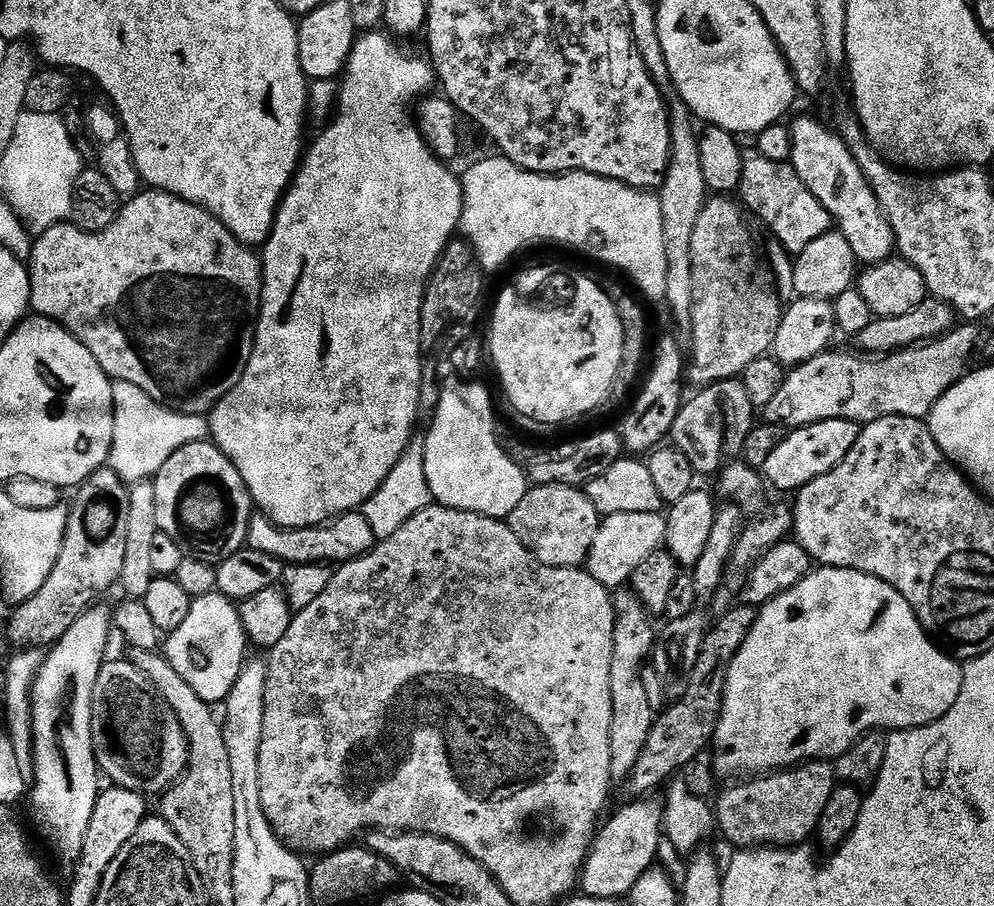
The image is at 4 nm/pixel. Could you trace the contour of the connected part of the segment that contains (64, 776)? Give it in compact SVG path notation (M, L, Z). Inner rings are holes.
M93 606L87 612L82 613L78 618L78 622L74 622L74 626L70 626L70 630L66 630L66 634L62 634L62 638L57 640L55 644L47 649L44 657L44 664L40 667L40 672L36 675L36 681L32 687L32 765L34 766L34 778L30 782L30 800L32 796L32 812L36 815L36 824L40 827L40 832L44 835L44 840L50 847L56 851L56 856L62 863L68 866L75 865L82 854L82 844L86 842L86 830L90 830L90 814L94 814L94 806L96 799L100 797L102 791L102 773L99 764L96 763L96 755L94 754L94 738L92 737L92 699L94 698L94 686L98 674L102 670L102 666L106 662L104 651L108 648L108 635L113 635L114 625L112 623L112 612L109 609L100 608L101 606Z

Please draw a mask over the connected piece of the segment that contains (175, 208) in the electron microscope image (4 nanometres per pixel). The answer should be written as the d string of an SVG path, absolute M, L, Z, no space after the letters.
M141 190L121 207L120 213L116 215L116 221L101 232L84 232L75 224L65 222L43 229L35 237L32 254L26 261L32 299L30 308L37 317L55 320L75 340L82 342L82 346L86 346L86 350L94 354L98 366L102 366L102 370L113 381L130 382L138 386L138 390L150 394L150 398L177 410L204 414L223 396L230 394L234 386L238 386L250 362L256 337L256 319L260 316L260 295L264 289L262 260L257 253L255 256L252 252L255 251L249 245L241 244L237 236L214 213L206 211L202 206L192 204L188 200L183 200L181 196L169 192Z

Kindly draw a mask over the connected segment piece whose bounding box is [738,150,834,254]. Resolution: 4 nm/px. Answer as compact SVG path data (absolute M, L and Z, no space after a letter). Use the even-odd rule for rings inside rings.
M755 150L744 152L742 166L742 182L738 189L738 200L749 213L752 212L777 236L785 252L798 254L814 242L814 238L822 238L822 234L833 231L832 215L810 194L806 182L798 178L791 163L783 164L766 158L766 154Z

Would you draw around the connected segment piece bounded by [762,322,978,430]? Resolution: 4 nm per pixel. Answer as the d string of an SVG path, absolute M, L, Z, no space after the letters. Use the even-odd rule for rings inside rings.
M972 322L962 324L934 340L926 340L922 344L914 344L910 348L900 348L897 352L887 354L873 354L863 350L819 352L815 358L807 360L805 364L795 365L785 375L778 394L774 394L772 401L762 409L763 419L769 424L783 424L785 429L791 430L823 420L855 420L863 426L883 416L927 417L934 402L938 402L938 398L942 398L942 394L946 394L946 390L950 390L950 386L957 384L961 376L969 371L972 351L975 348L977 351L977 325Z

